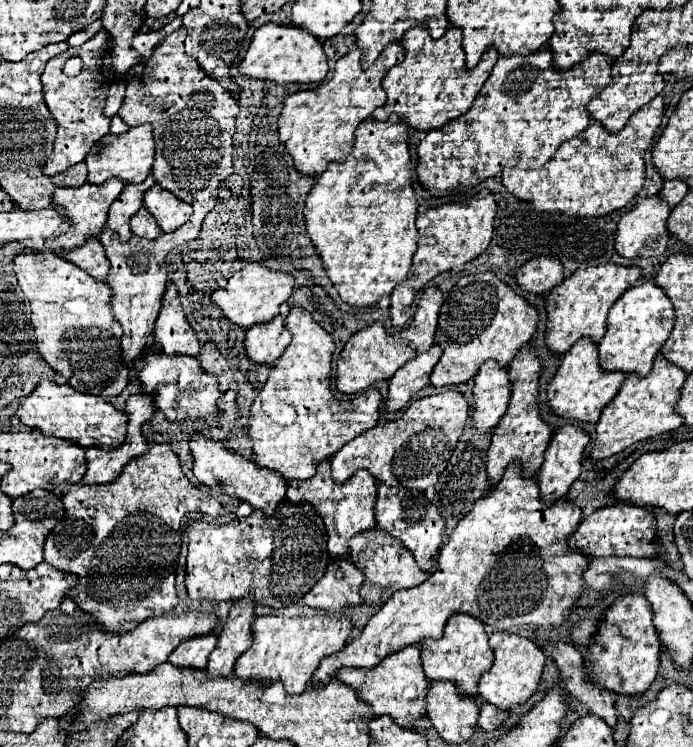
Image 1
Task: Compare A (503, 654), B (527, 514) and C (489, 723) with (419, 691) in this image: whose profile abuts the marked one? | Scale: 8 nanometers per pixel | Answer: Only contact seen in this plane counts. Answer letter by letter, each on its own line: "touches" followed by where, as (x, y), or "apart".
A: apart
B: touches (378, 662)
C: apart

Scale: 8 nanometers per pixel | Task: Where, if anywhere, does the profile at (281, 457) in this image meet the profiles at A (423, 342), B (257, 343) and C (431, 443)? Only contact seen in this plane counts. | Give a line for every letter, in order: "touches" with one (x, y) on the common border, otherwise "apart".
A: touches (363, 390)
B: touches (290, 339)
C: touches (352, 439)

